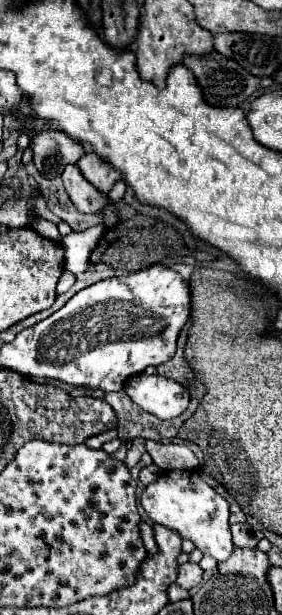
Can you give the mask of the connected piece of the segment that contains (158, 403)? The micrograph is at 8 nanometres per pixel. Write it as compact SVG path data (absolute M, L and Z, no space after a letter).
M159 374L131 376L131 380L127 380L125 384L125 392L145 412L155 414L161 420L169 420L183 414L191 400L183 384Z

